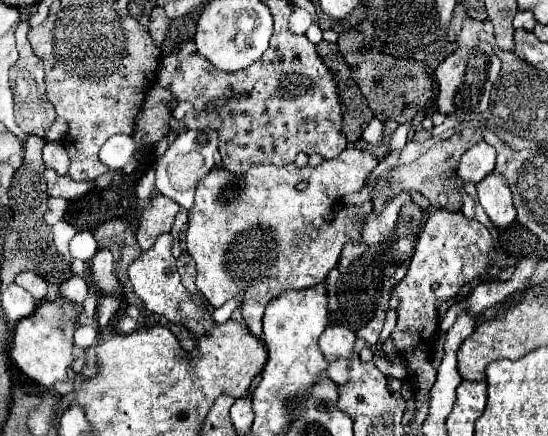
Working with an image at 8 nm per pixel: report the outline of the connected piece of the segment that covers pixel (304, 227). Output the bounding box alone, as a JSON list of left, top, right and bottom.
[185,148,379,343]

